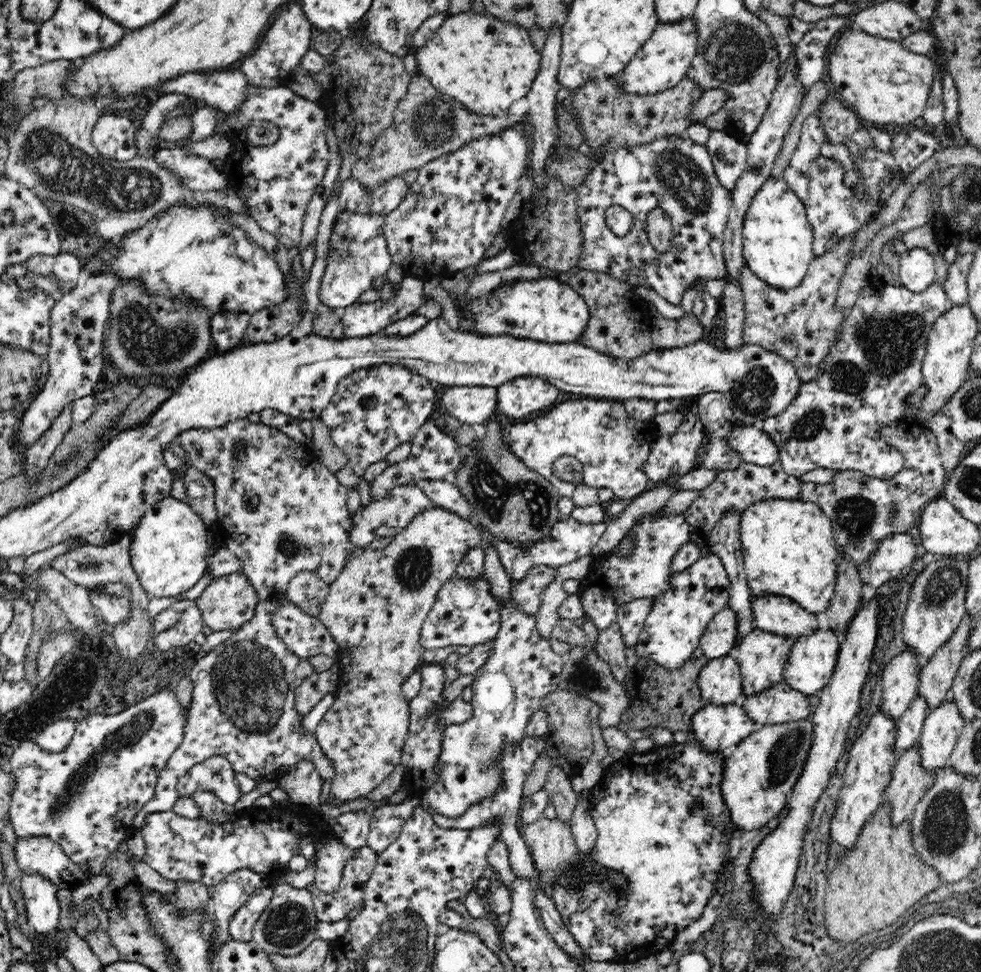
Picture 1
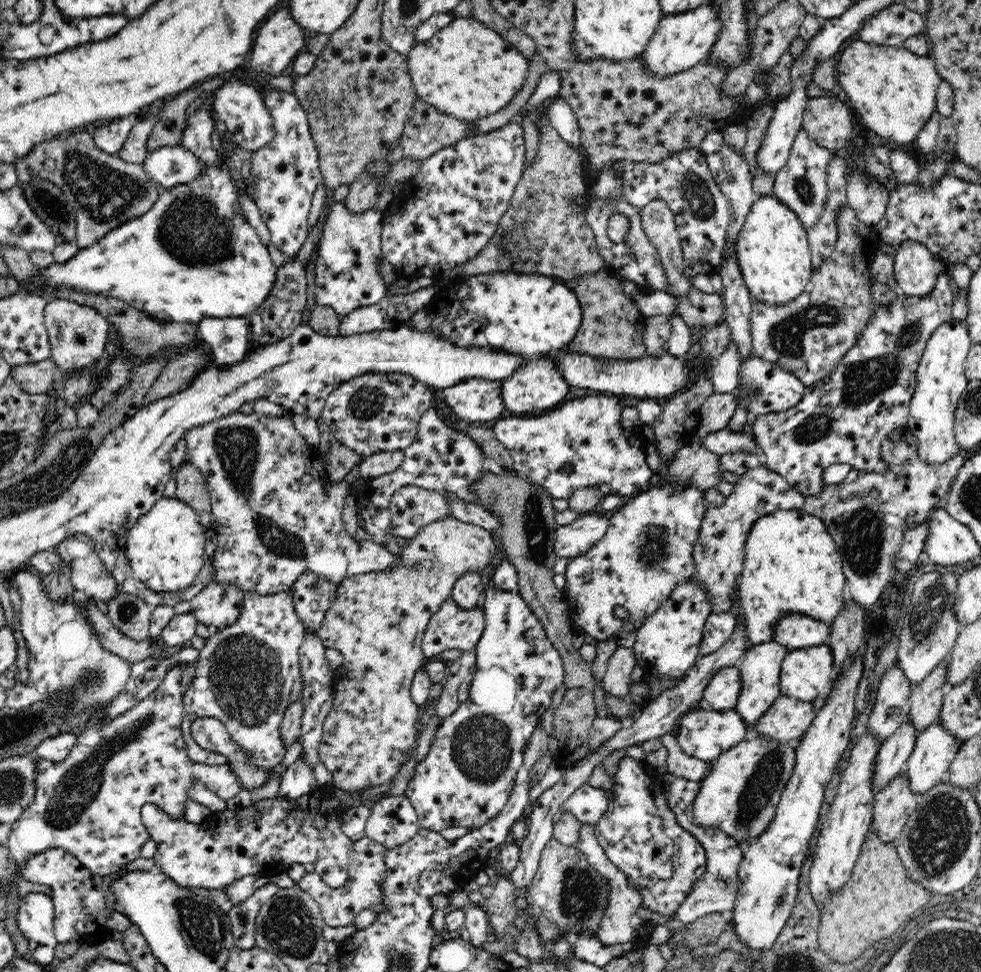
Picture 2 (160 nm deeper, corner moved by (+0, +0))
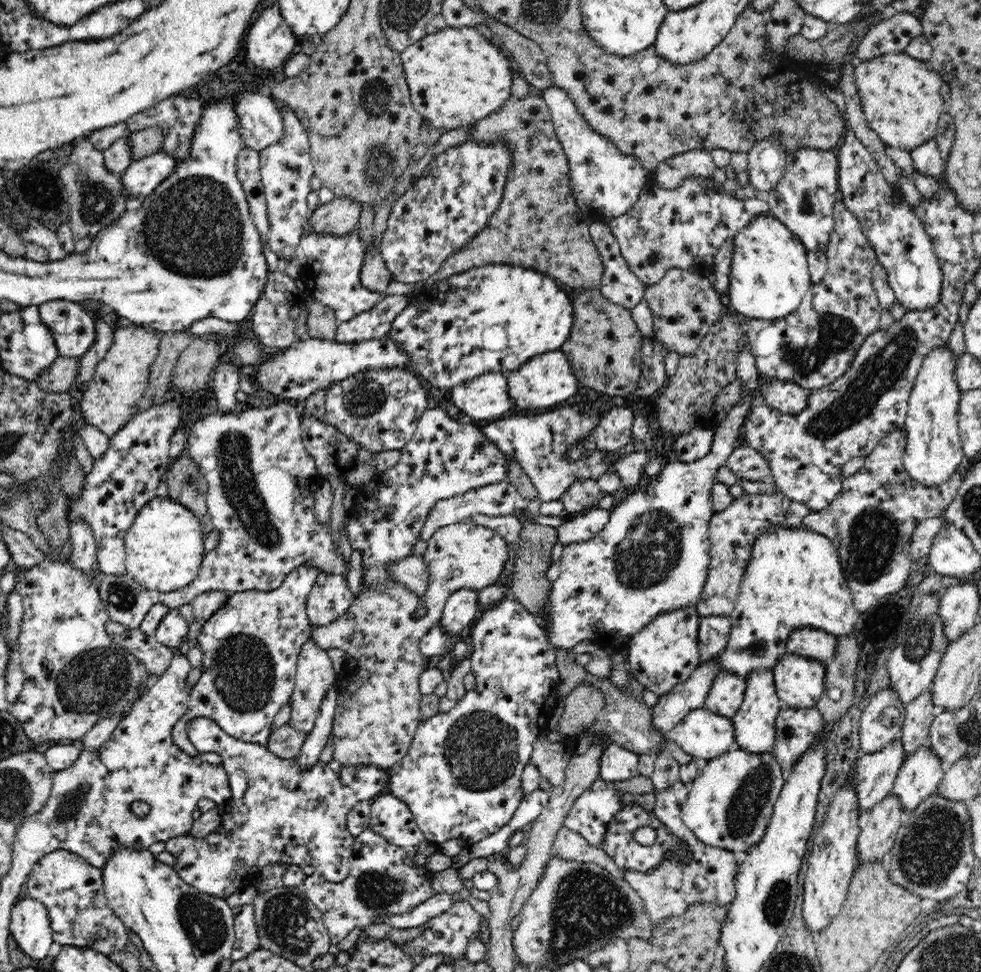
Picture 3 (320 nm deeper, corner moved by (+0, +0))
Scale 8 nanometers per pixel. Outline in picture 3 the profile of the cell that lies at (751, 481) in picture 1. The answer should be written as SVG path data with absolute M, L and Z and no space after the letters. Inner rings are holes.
M780 490L773 495L745 494L735 498L731 505L724 512L715 512L708 527L711 561L707 583L696 608L701 617L728 617L734 610L739 586L751 559L752 547L764 531L772 527L786 527L786 530L801 528L804 518L811 512L804 504L789 499ZM785 514L788 516L784 516Z

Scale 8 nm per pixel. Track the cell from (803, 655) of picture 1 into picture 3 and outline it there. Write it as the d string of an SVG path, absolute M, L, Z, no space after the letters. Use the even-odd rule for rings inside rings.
M786 653L772 670L775 689L785 708L815 708L824 692L825 668L792 653Z

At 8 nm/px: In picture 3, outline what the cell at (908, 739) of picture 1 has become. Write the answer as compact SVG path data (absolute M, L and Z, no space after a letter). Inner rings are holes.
M900 738L877 753L860 754L845 784L856 791L858 816L862 819L871 808L891 794L900 766L905 761Z

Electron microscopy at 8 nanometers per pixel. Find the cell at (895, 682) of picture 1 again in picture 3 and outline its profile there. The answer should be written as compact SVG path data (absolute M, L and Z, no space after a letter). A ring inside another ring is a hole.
M894 689L877 692L863 710L859 721L860 754L882 750L899 737L905 706Z

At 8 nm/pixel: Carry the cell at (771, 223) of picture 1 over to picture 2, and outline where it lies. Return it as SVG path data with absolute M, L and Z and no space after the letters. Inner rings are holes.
M764 195L752 204L735 243L740 277L753 302L781 307L804 292L813 266L806 229L800 219L774 195Z

